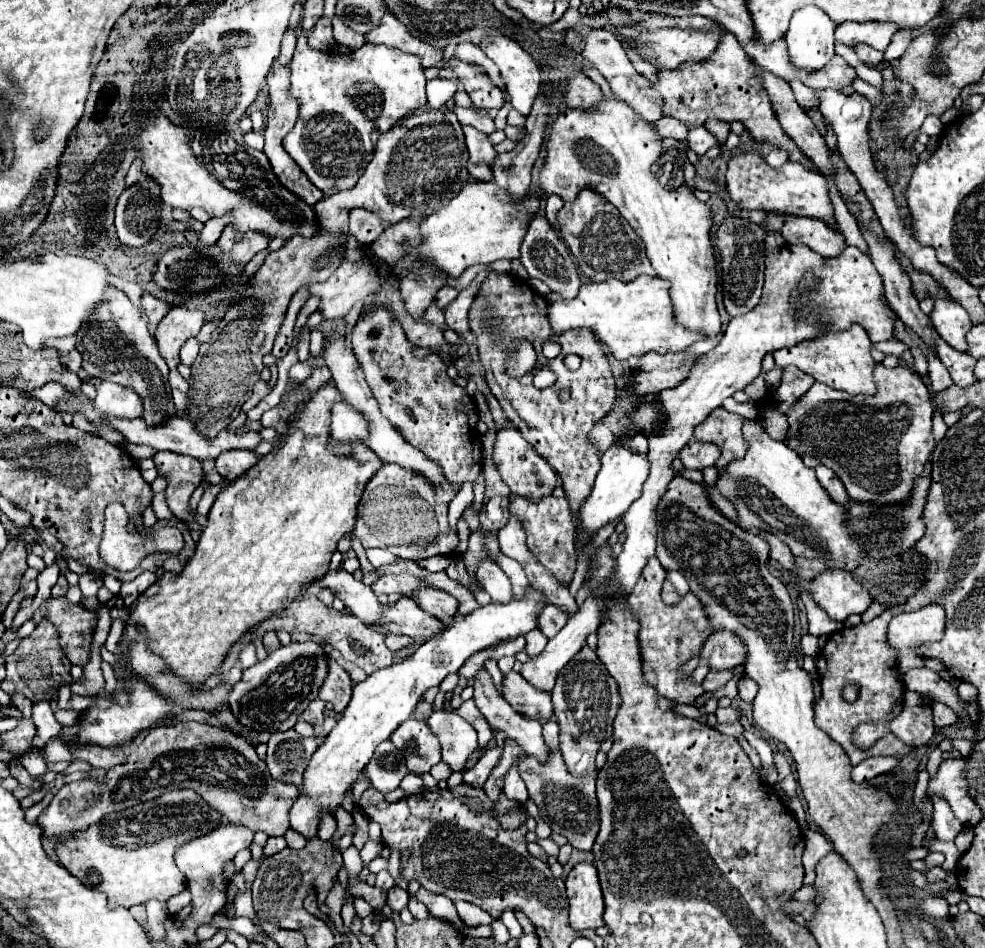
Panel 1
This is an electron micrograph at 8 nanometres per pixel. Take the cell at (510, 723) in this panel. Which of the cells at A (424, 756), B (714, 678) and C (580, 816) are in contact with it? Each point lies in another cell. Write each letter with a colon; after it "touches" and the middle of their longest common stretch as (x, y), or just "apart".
A: apart
B: apart
C: touches (537, 758)

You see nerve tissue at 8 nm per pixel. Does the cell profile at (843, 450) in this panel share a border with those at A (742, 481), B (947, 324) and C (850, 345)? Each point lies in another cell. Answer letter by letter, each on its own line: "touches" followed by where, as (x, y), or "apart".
A: touches (792, 449)
B: apart
C: touches (852, 393)

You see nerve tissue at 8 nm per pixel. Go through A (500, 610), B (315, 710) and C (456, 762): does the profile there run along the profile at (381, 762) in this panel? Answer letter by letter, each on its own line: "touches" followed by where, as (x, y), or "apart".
A: touches (373, 753)
B: apart
C: apart

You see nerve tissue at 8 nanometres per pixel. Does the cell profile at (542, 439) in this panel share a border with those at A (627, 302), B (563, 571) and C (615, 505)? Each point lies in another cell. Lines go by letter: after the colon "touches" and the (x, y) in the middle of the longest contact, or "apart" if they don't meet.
A: touches (573, 329)
B: touches (570, 511)
C: touches (591, 489)

